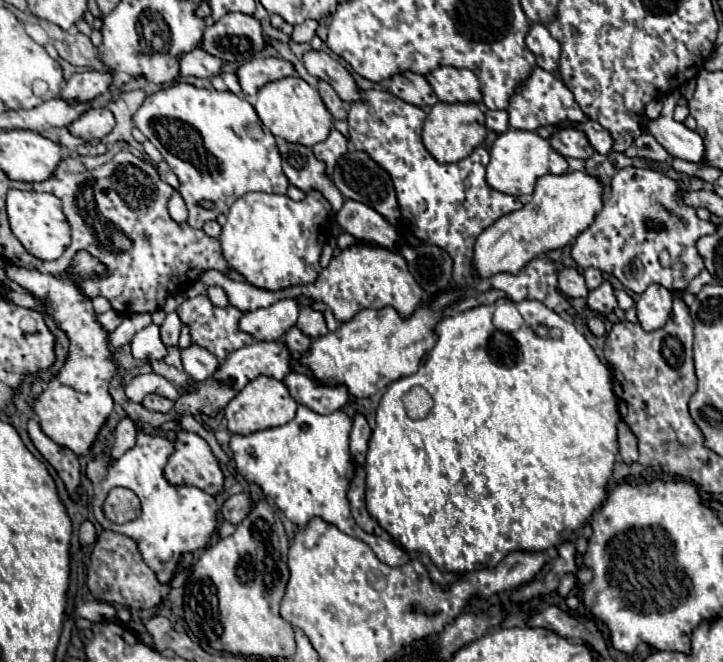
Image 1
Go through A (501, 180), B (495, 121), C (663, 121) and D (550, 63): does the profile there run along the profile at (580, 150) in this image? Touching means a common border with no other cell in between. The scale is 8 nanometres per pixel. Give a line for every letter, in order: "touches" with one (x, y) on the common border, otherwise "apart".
A: touches (555, 150)
B: apart
C: apart
D: apart

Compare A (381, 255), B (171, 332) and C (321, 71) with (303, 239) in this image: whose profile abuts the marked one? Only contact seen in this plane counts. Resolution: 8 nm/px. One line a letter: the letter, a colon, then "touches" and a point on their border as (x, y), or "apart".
A: touches (305, 283)
B: apart
C: apart

